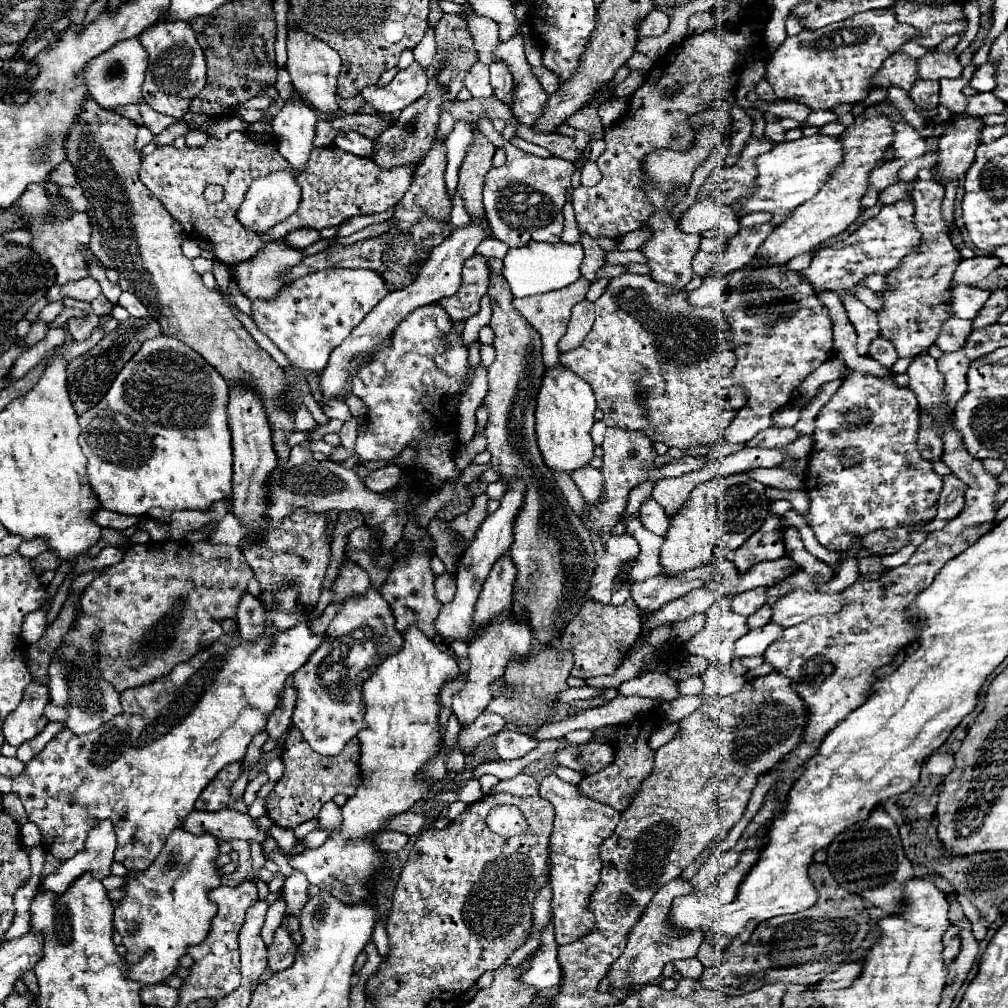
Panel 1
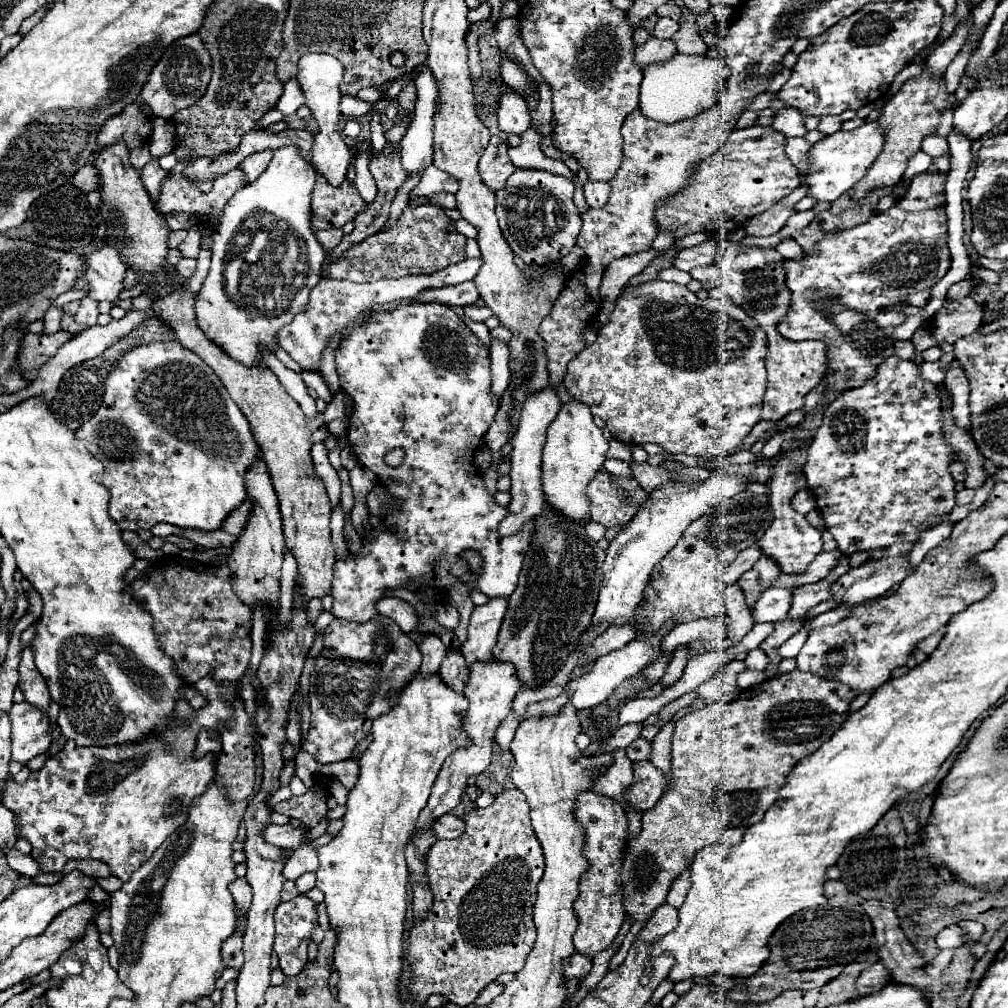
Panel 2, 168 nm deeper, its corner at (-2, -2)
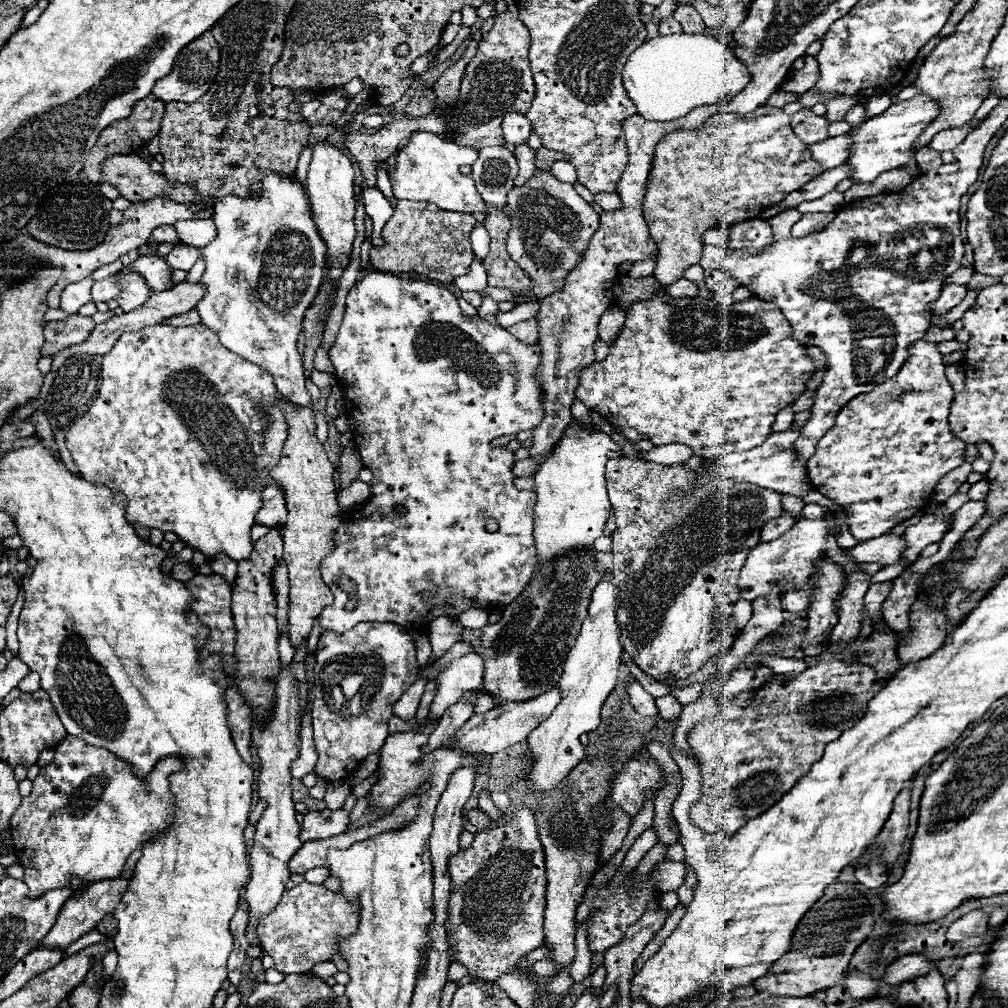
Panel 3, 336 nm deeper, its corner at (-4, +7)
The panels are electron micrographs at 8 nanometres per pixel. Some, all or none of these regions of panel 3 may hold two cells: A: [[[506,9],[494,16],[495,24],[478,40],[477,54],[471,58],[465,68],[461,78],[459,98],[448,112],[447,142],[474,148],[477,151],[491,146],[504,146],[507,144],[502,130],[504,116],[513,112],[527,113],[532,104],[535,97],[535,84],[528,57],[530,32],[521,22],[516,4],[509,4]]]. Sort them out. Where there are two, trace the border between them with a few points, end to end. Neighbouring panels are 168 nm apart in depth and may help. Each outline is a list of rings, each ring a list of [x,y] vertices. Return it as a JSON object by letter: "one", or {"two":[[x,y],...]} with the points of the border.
{"A":"one"}

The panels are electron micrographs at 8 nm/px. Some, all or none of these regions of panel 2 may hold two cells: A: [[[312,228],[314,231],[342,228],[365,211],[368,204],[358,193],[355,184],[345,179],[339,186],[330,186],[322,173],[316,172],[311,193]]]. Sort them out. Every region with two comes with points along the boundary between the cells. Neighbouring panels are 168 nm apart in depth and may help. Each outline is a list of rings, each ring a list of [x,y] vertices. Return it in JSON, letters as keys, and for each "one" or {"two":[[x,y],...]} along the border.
{"A":"one"}

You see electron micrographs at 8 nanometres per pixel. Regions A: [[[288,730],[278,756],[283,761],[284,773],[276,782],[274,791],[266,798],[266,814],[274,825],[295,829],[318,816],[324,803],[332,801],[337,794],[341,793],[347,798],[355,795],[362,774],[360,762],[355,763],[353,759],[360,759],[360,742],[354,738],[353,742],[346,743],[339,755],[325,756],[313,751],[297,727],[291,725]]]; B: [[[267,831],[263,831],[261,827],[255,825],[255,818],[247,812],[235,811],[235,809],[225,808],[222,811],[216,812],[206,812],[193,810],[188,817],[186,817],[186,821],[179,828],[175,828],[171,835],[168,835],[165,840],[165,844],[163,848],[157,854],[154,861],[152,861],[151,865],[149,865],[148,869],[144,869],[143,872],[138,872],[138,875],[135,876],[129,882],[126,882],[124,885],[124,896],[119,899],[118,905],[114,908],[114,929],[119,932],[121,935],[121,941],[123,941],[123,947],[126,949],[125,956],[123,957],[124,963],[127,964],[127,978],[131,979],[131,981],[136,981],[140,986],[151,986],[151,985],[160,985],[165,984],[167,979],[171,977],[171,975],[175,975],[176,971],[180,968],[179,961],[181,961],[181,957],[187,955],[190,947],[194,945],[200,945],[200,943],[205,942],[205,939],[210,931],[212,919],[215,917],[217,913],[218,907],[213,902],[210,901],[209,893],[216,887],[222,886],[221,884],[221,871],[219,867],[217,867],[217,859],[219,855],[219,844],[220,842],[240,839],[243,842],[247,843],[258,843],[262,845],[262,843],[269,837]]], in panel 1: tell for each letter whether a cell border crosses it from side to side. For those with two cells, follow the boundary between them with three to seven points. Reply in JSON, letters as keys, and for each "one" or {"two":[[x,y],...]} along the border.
{"A":"one","B":{"two":[[180,827],[195,835],[203,832],[210,833],[220,841]]}}

